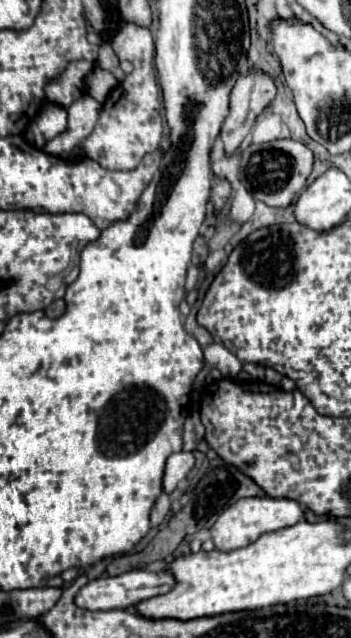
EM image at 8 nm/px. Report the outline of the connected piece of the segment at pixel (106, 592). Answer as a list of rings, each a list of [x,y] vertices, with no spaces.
[[[130,570],[130,572],[124,572],[124,574],[114,576],[114,578],[104,576],[104,578],[88,582],[76,594],[74,604],[78,608],[84,608],[84,610],[126,610],[126,608],[132,608],[134,604],[138,604],[140,600],[148,600],[152,596],[168,592],[172,586],[174,586],[174,578],[168,572],[164,572],[164,570],[160,570],[160,572]]]

